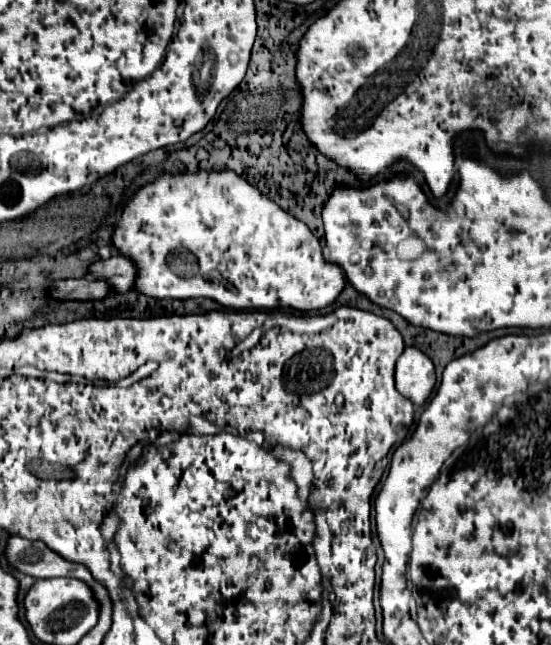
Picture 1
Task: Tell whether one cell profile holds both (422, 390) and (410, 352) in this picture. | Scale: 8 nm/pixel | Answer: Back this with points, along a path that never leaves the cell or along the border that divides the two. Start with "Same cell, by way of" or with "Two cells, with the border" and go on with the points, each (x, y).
Same cell, by way of (421, 375)

